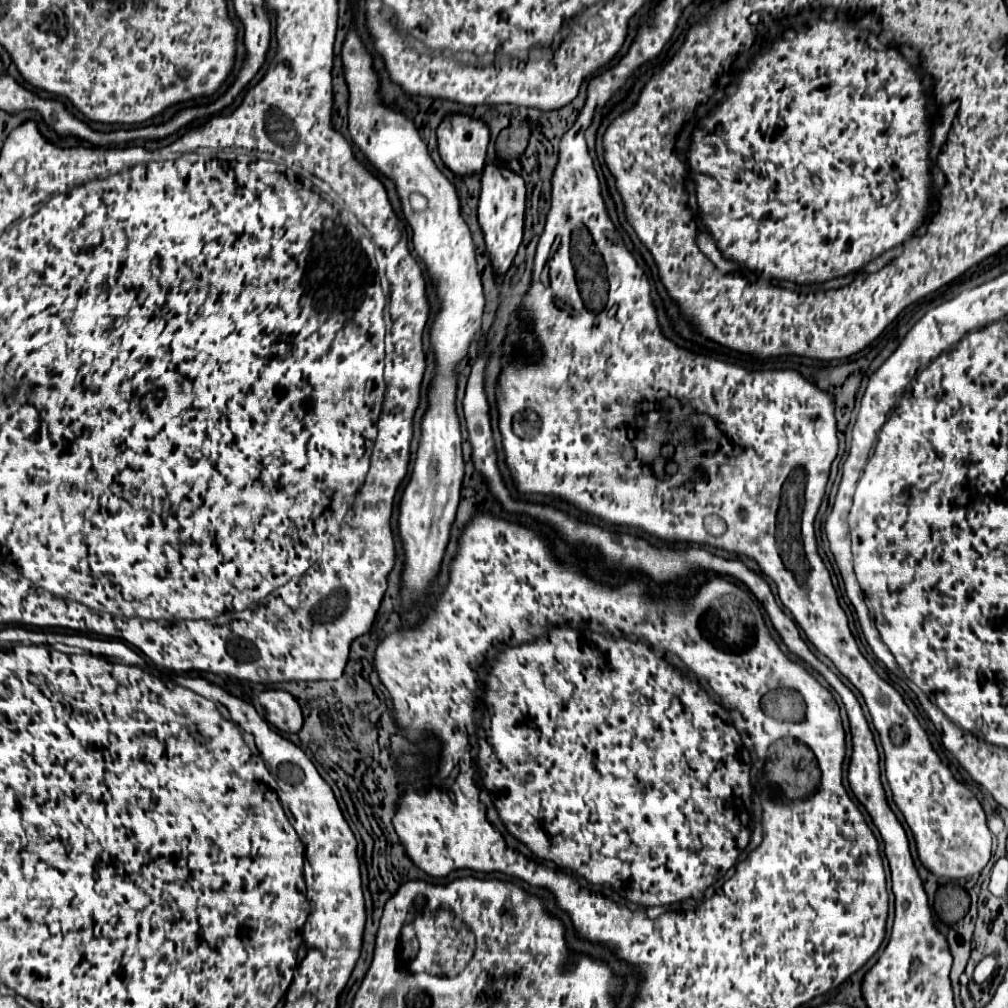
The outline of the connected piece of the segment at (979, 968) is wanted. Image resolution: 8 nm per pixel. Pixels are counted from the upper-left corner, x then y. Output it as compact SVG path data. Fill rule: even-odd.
M985 957L985 959L982 959L975 968L973 980L977 984L989 980L996 971L996 963L995 957Z

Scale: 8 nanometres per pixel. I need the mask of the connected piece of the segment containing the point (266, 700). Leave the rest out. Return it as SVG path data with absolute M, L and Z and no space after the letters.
M267 689L259 693L259 701L265 707L267 721L279 731L297 733L303 725L301 707L295 697L281 689Z

